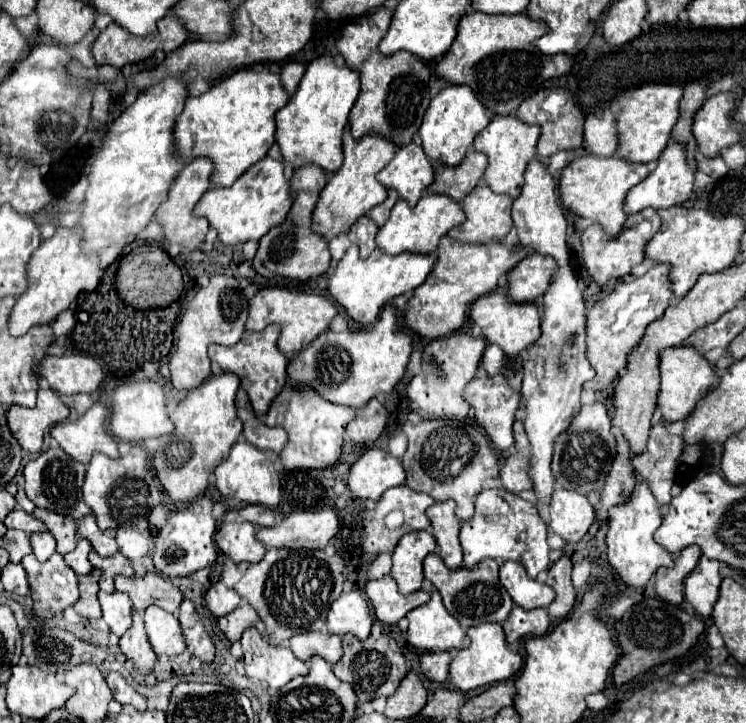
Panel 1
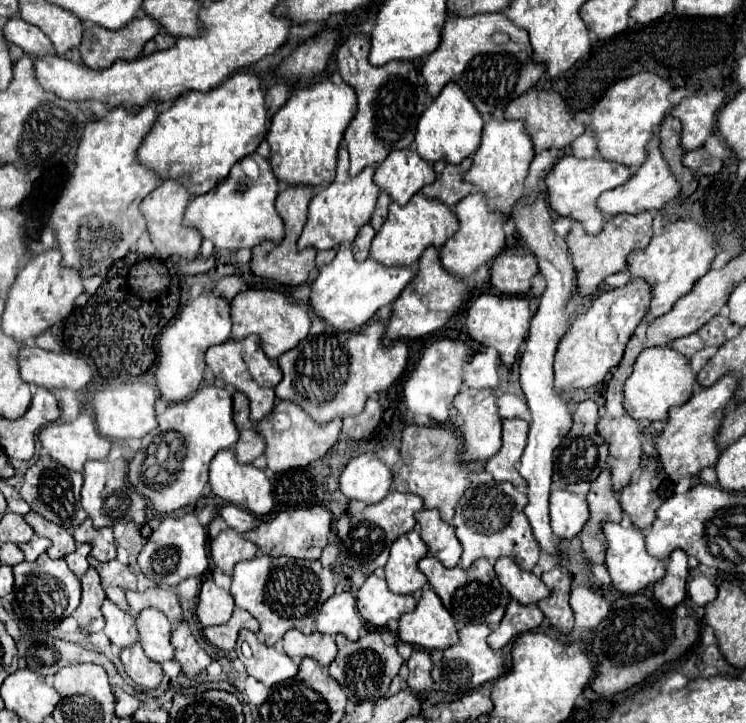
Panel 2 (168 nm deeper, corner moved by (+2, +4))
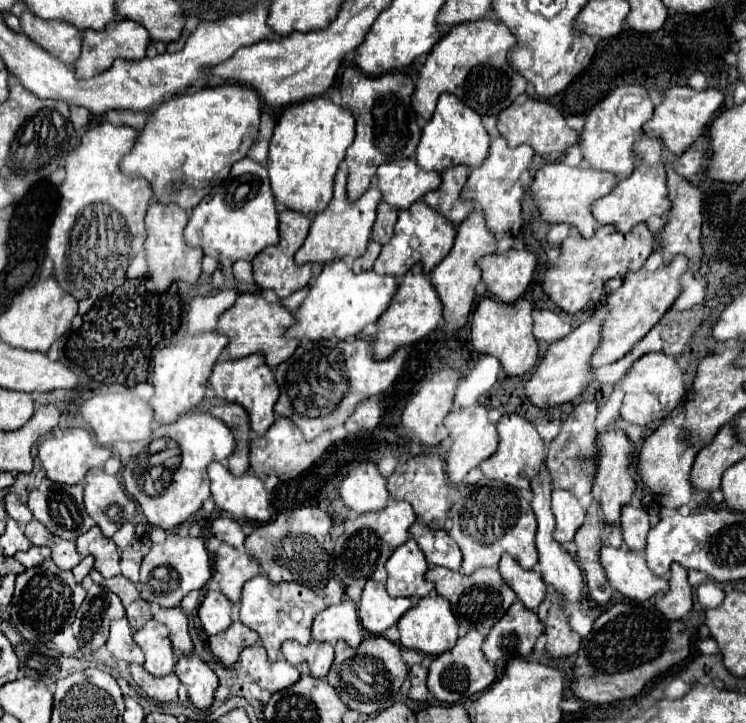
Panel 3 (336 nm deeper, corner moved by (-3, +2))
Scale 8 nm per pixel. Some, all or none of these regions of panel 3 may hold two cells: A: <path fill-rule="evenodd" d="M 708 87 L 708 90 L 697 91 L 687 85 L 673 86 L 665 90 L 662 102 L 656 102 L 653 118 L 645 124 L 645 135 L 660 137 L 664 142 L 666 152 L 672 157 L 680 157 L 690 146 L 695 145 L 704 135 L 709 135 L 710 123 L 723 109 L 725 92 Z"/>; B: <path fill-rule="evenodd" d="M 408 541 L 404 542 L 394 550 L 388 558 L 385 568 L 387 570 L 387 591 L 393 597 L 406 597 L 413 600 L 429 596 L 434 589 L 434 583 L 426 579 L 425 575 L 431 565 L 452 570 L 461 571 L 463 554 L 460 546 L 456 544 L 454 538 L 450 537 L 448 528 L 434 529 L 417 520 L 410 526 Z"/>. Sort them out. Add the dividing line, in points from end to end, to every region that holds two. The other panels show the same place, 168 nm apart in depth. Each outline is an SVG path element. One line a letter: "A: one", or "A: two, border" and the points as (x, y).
A: one
B: two, border (411, 537), (414, 538), (429, 566)

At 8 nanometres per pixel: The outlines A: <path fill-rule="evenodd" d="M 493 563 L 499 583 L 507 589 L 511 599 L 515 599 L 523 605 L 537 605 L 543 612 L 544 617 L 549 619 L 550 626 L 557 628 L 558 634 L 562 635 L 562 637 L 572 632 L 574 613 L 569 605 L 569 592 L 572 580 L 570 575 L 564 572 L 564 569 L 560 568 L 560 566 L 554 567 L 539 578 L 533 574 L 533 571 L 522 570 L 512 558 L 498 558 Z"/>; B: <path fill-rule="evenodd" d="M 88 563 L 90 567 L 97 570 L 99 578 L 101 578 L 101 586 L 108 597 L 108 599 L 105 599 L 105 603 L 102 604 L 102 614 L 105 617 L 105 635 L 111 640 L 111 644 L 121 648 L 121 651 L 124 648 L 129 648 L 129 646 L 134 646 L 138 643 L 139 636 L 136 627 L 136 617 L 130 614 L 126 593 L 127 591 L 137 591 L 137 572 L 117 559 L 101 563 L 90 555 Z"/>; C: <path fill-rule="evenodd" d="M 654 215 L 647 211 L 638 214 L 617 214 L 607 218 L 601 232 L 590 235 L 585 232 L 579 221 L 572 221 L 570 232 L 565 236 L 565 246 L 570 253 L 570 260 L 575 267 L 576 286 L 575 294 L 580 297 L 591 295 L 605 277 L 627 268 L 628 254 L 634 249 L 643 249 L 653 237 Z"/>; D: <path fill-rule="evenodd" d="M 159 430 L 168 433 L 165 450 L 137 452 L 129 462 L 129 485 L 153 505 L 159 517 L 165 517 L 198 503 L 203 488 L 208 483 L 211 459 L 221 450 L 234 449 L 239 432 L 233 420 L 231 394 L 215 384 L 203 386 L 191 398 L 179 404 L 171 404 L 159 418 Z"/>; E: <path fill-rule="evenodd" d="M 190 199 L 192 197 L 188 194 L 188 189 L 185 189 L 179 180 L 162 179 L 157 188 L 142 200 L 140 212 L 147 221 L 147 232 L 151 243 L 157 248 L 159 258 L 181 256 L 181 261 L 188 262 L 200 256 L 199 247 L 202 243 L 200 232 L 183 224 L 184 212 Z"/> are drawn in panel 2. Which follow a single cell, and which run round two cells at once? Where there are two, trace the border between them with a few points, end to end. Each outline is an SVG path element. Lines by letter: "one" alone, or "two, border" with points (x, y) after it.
A: two, border (540, 578), (549, 590), (549, 593), (537, 604)
B: two, border (107, 599), (110, 599), (129, 613)
C: one
D: one
E: one

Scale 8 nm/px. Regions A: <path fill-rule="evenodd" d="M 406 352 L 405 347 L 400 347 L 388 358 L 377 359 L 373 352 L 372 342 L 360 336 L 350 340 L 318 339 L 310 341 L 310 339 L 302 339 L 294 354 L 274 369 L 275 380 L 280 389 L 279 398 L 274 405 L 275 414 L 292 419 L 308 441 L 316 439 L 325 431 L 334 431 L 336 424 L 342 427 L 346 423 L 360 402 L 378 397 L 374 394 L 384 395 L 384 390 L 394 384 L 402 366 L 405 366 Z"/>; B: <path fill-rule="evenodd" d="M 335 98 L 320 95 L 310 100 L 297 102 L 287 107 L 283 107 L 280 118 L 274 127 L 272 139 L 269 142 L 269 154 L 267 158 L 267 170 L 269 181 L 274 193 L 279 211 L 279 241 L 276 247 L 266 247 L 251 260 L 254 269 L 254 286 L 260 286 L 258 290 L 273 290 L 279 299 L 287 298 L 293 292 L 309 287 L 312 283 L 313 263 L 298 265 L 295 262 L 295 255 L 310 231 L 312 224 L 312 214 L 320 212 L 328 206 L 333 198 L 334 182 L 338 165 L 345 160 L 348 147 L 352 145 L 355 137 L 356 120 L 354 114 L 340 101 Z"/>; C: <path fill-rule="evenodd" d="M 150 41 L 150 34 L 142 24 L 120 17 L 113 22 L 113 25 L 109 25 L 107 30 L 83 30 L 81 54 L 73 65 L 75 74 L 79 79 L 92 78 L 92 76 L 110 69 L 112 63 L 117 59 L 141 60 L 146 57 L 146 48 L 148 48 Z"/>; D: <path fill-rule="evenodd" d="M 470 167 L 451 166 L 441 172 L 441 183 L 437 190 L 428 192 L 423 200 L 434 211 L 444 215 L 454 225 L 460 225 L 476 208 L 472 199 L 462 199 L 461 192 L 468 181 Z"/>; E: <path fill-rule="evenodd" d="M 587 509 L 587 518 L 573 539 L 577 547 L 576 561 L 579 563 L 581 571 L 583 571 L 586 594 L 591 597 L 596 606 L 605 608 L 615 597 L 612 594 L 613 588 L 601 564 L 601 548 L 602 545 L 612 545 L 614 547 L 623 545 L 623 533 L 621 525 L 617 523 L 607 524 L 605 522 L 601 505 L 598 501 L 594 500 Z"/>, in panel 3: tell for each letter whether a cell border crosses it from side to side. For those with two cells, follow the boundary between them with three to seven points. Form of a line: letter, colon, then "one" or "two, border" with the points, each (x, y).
A: one
B: two, border (280, 208), (285, 206), (311, 214)
C: one
D: one
E: one

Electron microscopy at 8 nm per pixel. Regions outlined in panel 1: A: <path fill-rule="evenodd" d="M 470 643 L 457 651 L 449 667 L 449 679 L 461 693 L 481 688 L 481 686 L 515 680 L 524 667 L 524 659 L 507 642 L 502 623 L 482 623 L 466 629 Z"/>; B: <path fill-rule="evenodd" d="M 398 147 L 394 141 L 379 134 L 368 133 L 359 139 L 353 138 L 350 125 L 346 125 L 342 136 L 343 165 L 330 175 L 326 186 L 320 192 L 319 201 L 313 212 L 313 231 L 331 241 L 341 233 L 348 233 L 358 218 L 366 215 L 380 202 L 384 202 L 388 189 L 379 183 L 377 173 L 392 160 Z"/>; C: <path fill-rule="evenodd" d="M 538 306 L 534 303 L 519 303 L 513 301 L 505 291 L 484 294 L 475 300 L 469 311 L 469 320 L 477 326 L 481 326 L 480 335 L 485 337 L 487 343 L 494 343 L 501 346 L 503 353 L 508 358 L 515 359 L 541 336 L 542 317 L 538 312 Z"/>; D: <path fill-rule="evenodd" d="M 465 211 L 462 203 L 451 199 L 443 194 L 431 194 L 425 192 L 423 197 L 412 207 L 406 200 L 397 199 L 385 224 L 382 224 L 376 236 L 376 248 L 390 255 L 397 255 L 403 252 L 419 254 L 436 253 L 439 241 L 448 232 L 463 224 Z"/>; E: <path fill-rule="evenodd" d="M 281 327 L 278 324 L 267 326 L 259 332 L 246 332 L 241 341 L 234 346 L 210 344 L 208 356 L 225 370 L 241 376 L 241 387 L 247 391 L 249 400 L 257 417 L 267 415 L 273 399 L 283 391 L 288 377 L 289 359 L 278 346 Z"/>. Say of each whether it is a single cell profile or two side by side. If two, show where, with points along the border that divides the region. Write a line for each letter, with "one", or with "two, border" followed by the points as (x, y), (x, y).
A: one
B: one
C: one
D: one
E: one

